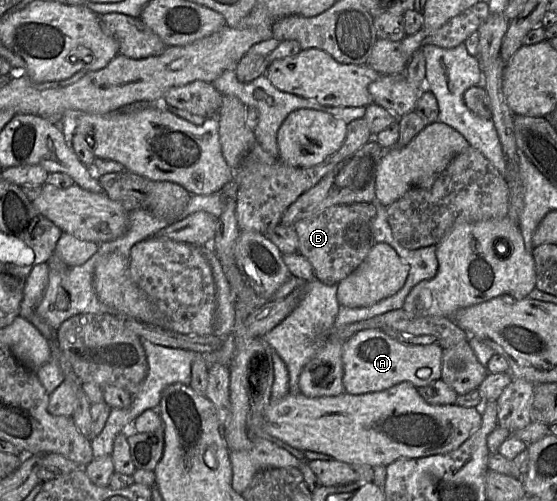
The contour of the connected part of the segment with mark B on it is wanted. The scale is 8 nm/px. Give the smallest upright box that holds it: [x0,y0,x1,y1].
[294,205,375,285]

